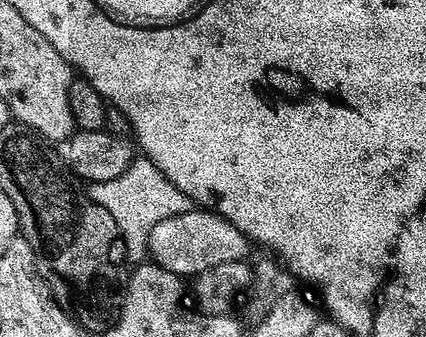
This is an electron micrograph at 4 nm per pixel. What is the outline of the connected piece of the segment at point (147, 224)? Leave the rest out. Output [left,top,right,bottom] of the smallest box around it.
[86,155,194,263]

